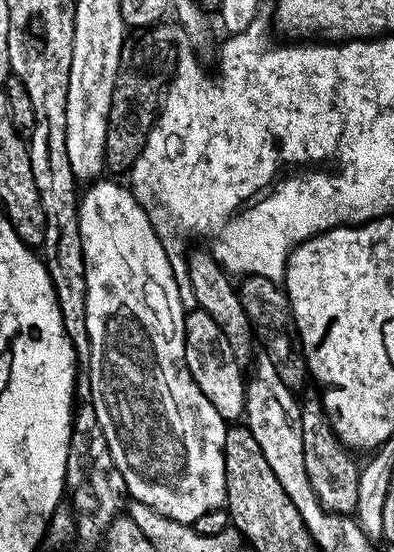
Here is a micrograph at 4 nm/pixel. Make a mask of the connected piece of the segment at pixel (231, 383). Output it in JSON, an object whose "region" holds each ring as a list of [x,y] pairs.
{"region":[[[192,308],[184,316],[184,339],[186,340],[186,364],[194,376],[194,384],[202,388],[202,396],[218,408],[225,423],[232,424],[245,417],[246,378],[240,375],[241,363],[236,360],[232,345],[226,340],[222,328],[214,324],[214,316],[199,308]]]}

